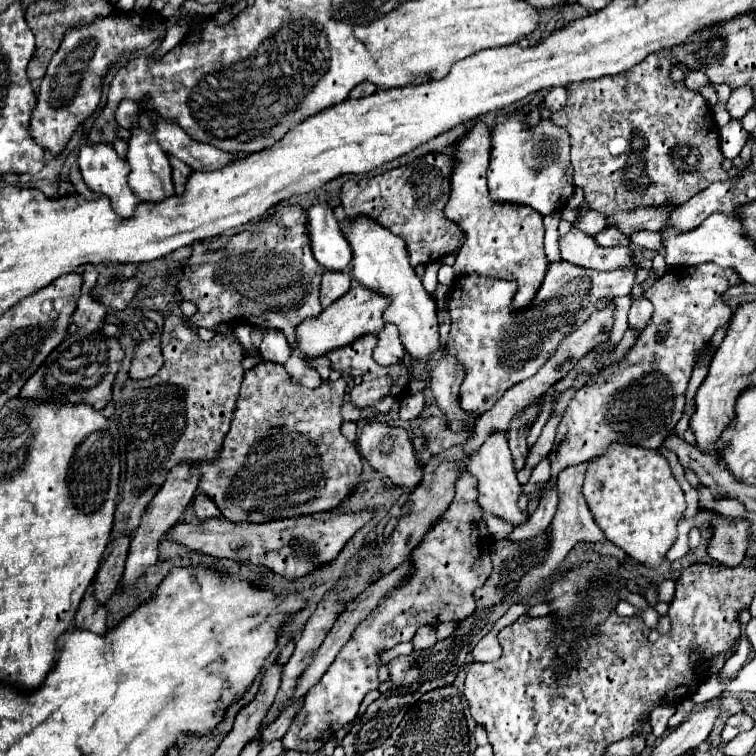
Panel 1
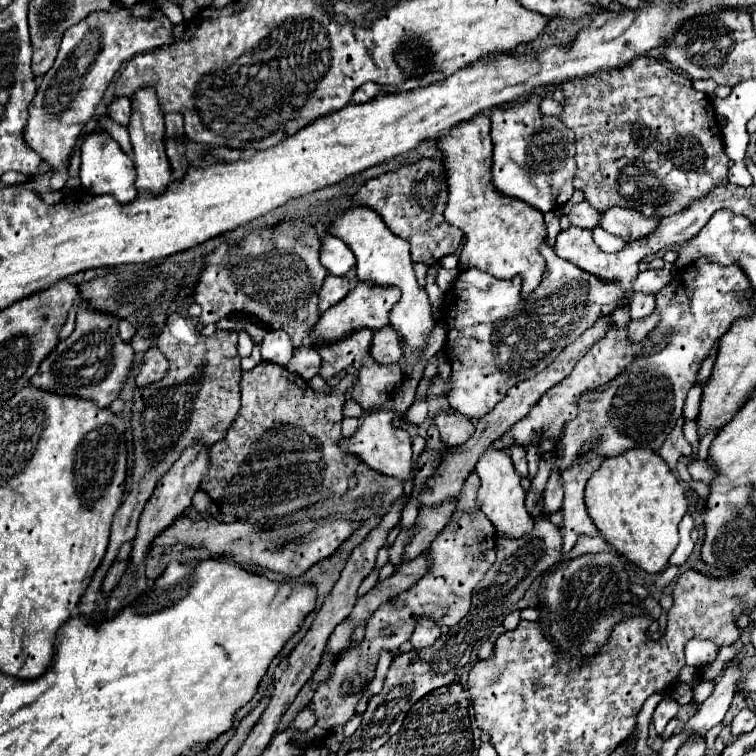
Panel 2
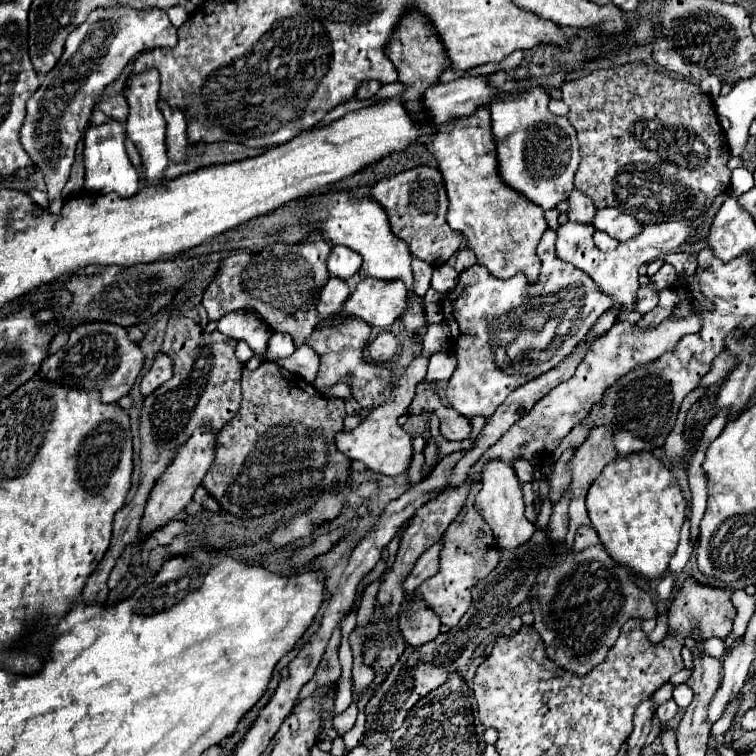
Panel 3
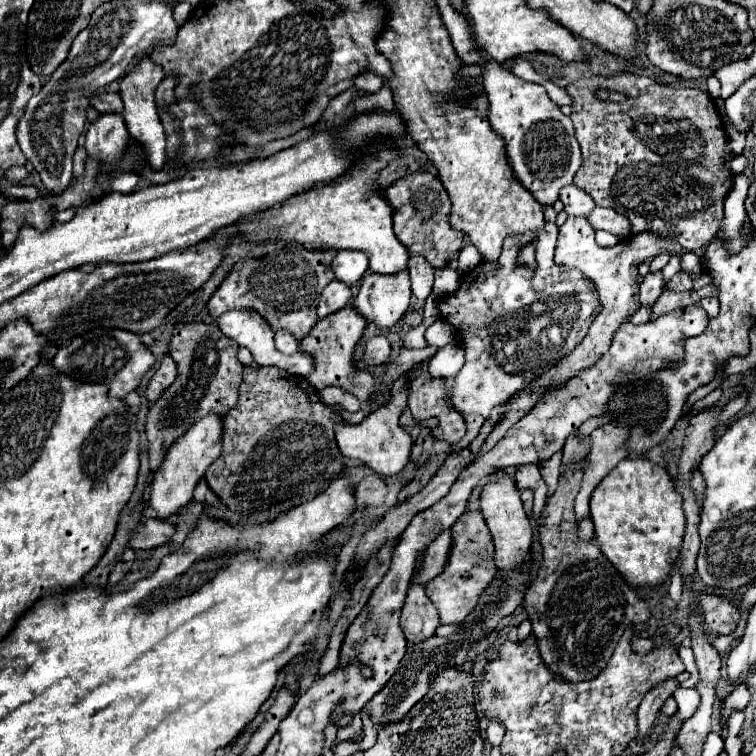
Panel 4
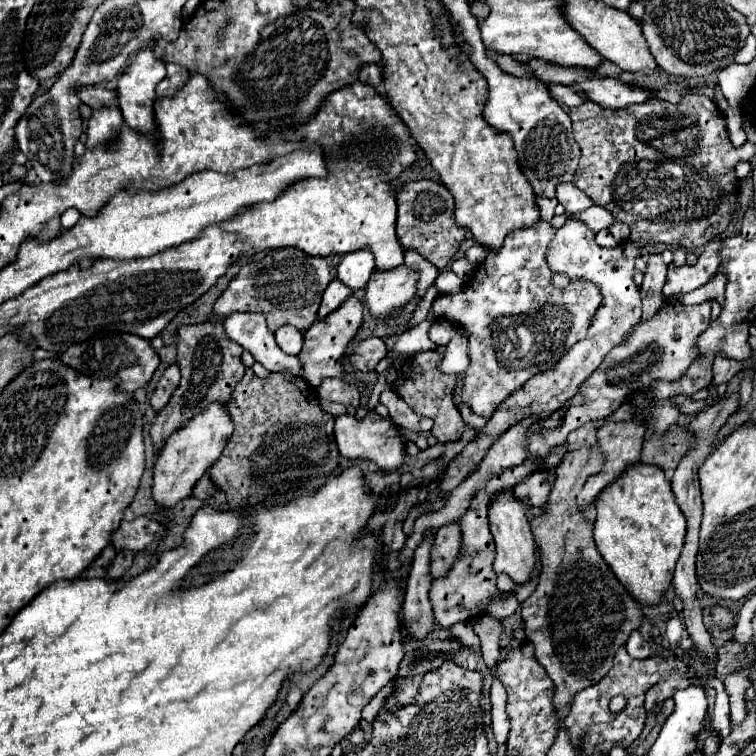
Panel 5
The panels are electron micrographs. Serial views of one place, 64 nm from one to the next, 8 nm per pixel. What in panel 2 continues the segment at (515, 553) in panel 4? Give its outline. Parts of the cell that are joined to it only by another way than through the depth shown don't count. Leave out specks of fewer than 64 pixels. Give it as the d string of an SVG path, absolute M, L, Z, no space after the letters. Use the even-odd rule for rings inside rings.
M492 444L486 448L486 452L478 458L474 472L480 476L482 484L478 490L478 508L490 518L490 522L494 524L496 532L508 536L508 538L522 538L524 534L528 534L534 526L530 514L524 508L524 488L520 484L520 474L514 472L512 460L508 450L498 450Z

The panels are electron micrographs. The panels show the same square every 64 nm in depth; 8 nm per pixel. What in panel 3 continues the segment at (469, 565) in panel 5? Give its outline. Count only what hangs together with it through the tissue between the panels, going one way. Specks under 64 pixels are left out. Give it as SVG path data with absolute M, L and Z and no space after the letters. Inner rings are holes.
M474 480L470 486L470 492L468 492L468 498L464 502L464 508L460 510L456 520L448 526L448 530L442 536L440 570L434 576L430 576L428 580L424 580L414 592L404 596L402 606L400 606L400 614L408 610L412 600L420 598L420 600L424 600L426 606L432 606L432 610L438 614L442 624L454 628L460 622L460 618L464 616L464 612L470 608L472 586L478 580L482 580L484 576L488 576L488 572L492 572L492 568L496 568L498 560L496 560L496 546L494 546L492 528L488 526L488 522L484 522L480 512L474 508L474 498L478 492L480 492L480 480Z

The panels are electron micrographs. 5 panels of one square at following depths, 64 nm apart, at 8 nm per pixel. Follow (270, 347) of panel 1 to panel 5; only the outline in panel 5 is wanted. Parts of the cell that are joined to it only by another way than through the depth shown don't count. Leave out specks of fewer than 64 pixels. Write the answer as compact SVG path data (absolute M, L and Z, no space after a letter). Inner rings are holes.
M284 326L276 332L276 342L286 354L298 354L302 348L302 340L302 334L296 332L296 328L292 326Z

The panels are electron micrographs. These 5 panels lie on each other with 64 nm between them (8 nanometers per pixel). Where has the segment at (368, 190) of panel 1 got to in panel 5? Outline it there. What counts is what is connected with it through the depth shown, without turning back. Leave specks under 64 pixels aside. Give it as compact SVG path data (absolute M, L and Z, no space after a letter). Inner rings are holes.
M426 178L406 182L402 190L396 192L396 204L398 204L396 234L400 244L406 250L416 250L422 258L430 260L438 270L446 268L454 260L456 252L460 250L460 244L466 238L466 230L454 222L454 198L446 190L446 186Z

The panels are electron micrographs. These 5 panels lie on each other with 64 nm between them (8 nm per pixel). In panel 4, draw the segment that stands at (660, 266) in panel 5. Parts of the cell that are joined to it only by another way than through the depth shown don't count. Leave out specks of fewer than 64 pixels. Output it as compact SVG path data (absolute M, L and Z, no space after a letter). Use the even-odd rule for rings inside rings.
M646 274L640 284L640 304L652 308L652 304L658 300L662 290L664 290L662 276L660 274Z

